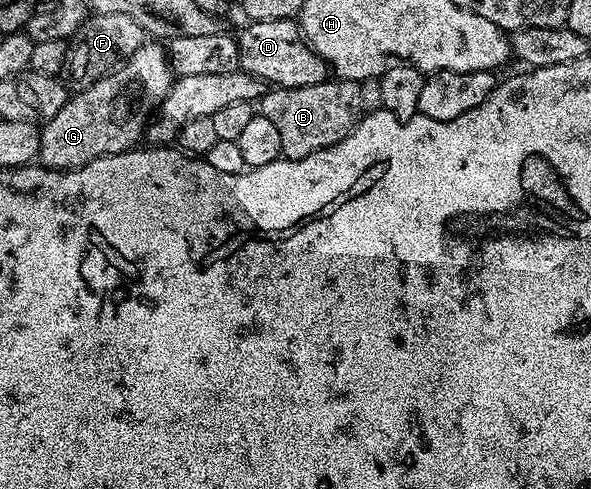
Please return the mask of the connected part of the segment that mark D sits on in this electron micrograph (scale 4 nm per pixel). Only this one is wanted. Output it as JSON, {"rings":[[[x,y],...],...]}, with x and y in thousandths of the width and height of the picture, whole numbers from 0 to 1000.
{"rings":[[[501,41],[477,45],[420,45],[403,65],[406,145],[435,155],[448,174],[470,180],[531,176],[557,162],[558,141],[514,80]]]}

